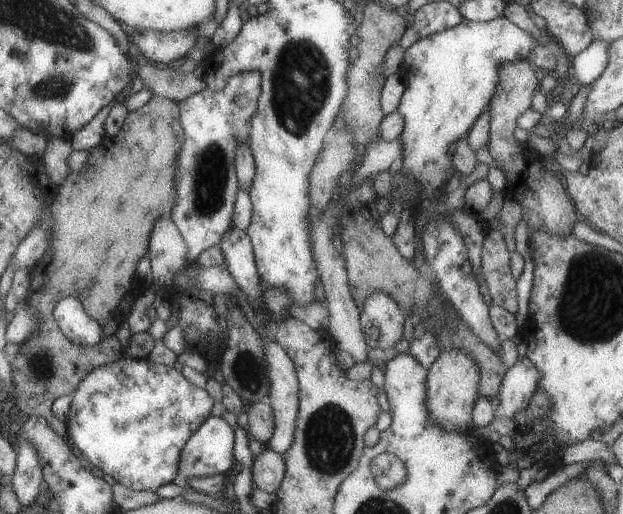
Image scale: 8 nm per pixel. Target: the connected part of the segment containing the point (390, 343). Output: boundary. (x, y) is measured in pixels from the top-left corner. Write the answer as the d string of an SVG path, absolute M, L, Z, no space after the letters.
M381 292L372 293L360 312L360 330L368 349L391 350L403 341L403 312Z

